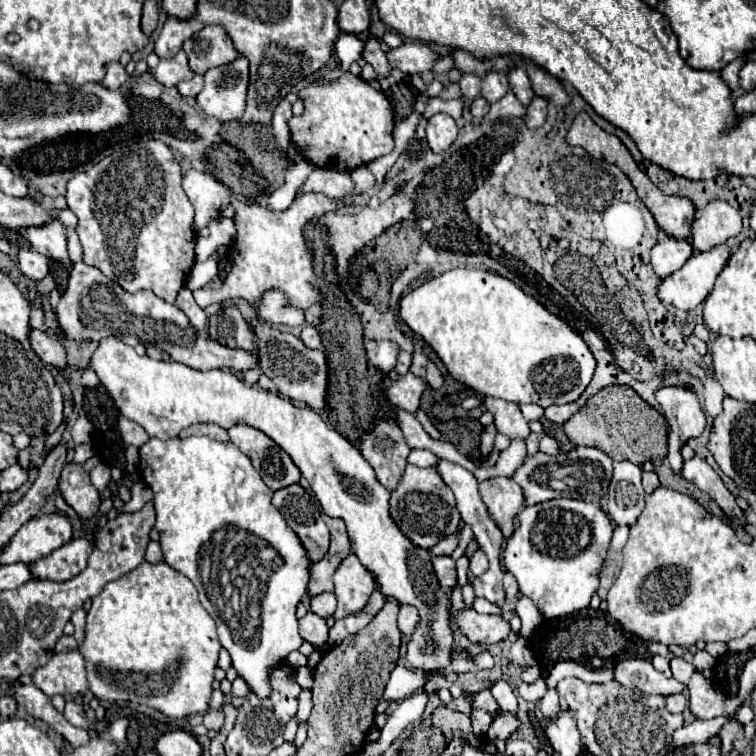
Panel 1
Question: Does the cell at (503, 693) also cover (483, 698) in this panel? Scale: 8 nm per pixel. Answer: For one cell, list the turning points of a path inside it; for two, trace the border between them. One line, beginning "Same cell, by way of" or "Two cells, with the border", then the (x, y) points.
Two cells, with the border (489, 688), (489, 690), (492, 692), (492, 695), (494, 695), (494, 699), (496, 699), (496, 701), (499, 703), (501, 710), (503, 712)

